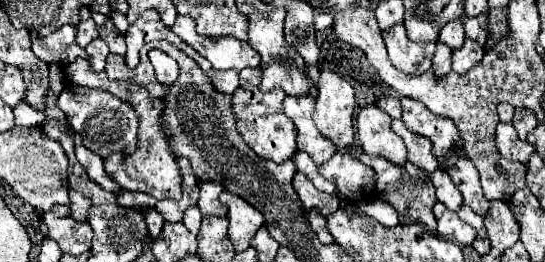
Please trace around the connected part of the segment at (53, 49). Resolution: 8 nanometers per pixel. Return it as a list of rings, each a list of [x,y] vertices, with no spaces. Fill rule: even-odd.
[[[61,26],[49,36],[33,36],[33,54],[43,62],[55,62],[59,66],[71,64],[75,58],[87,58],[87,52],[75,42],[75,26]]]

